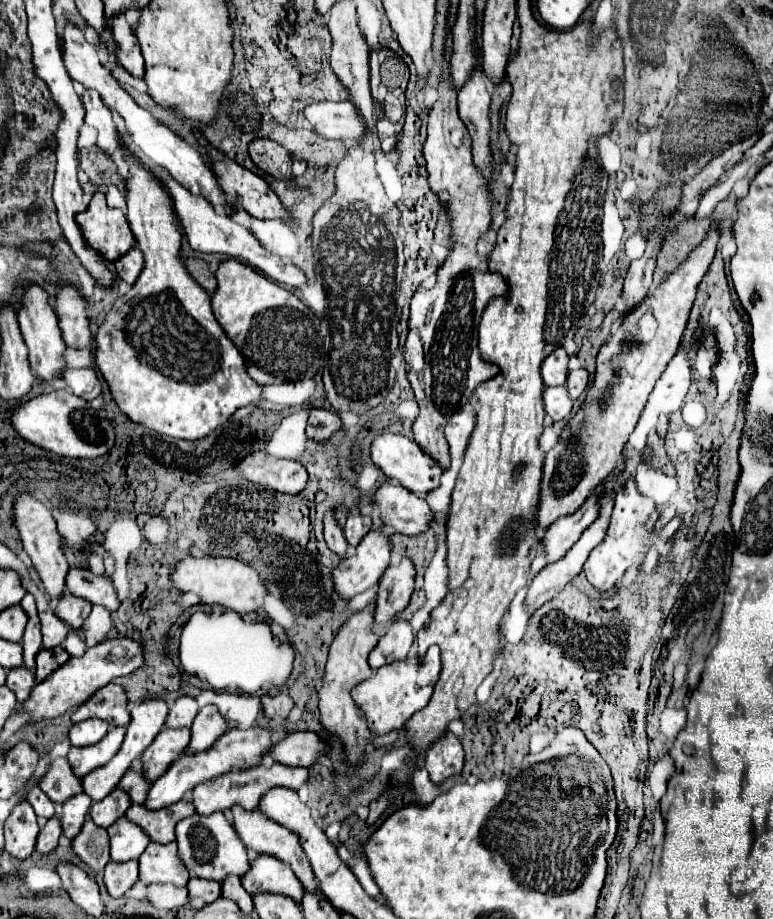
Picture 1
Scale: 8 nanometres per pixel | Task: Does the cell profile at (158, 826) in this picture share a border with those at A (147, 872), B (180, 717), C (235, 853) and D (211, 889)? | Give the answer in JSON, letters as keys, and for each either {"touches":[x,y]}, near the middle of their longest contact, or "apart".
{"A":{"touches":[161,842]},"B":"apart","C":{"touches":[178,821]},"D":"apart"}

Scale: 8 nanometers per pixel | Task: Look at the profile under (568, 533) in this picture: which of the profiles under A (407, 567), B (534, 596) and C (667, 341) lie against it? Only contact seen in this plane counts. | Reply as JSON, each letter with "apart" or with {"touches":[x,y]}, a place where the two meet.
{"A":"apart","B":{"touches":[581,534]},"C":{"touches":[575,510]}}

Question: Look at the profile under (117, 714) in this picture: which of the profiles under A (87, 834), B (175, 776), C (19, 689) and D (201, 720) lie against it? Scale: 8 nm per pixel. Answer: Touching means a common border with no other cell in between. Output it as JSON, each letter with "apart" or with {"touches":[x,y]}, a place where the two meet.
{"A":"apart","B":"apart","C":"apart","D":"apart"}

